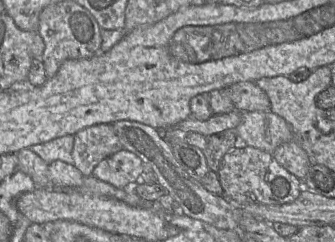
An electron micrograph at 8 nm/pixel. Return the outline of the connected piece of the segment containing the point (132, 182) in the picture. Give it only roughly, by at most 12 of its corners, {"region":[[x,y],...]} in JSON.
{"region":[[122,149],[91,176],[118,189],[138,184],[141,159]]}

